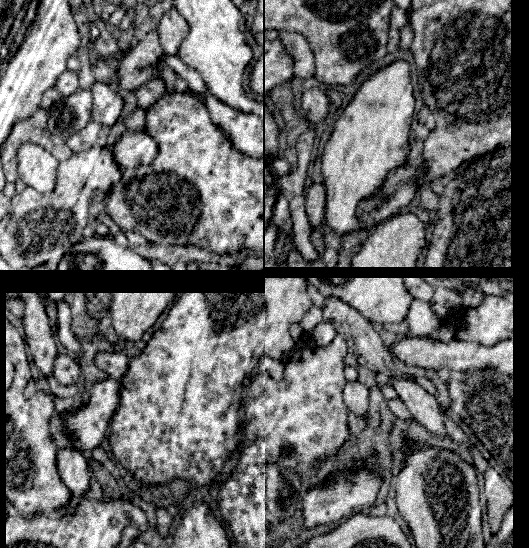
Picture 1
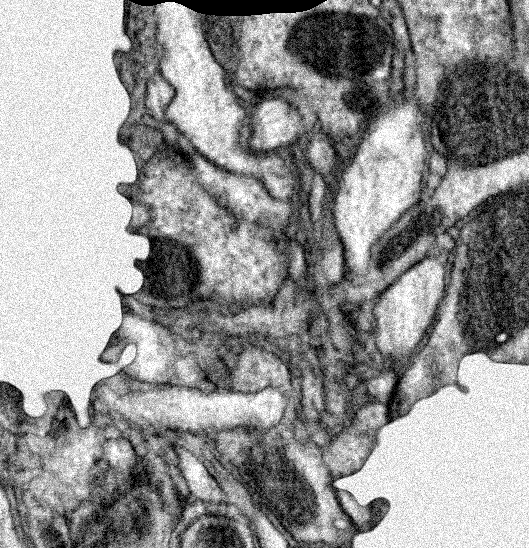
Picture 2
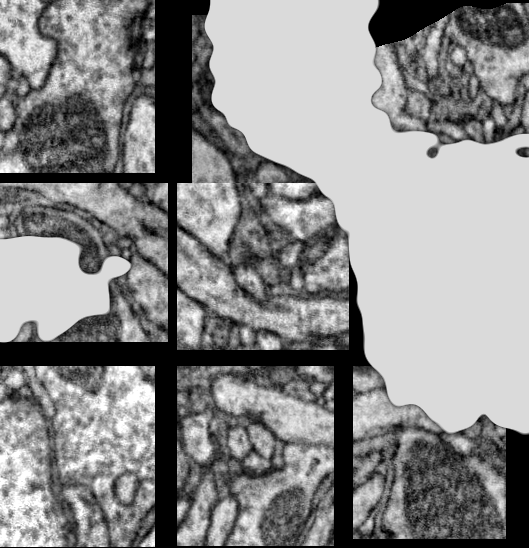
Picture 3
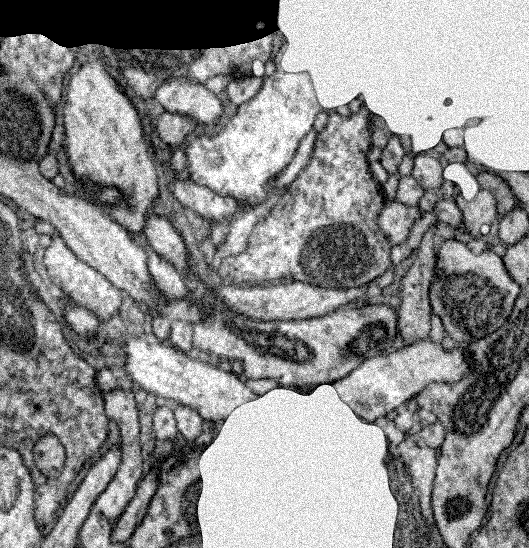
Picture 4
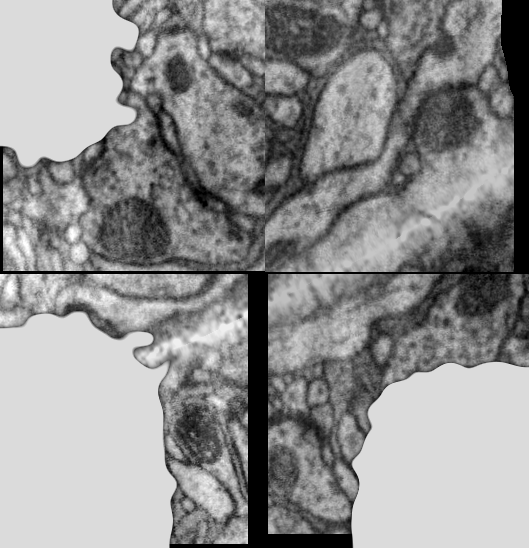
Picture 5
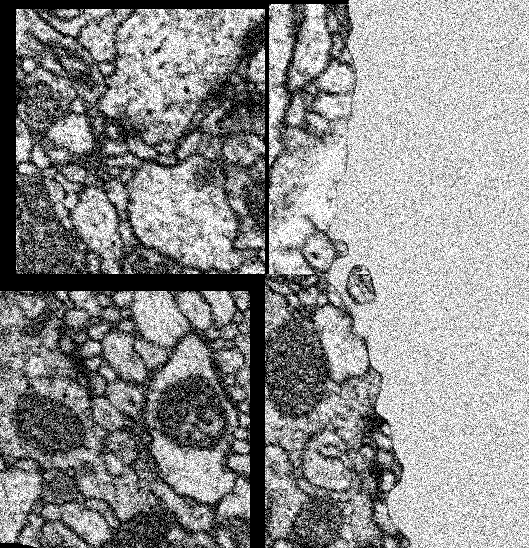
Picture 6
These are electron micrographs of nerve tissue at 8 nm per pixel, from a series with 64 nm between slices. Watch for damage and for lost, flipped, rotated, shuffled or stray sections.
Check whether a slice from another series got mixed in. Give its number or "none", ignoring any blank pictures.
6

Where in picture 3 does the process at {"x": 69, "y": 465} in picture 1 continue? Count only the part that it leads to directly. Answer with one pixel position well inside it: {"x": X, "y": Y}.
{"x": 223, "y": 515}

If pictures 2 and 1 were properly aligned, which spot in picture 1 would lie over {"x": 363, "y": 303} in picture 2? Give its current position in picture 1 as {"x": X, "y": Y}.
{"x": 343, "y": 251}

